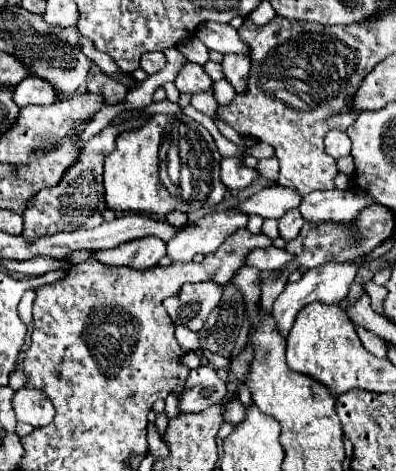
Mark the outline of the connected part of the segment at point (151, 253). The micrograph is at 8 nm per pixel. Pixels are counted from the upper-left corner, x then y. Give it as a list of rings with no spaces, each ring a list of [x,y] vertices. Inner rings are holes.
[[[155,236],[137,238],[111,250],[99,250],[95,258],[109,266],[131,266],[137,270],[153,268],[165,256],[165,242]]]

